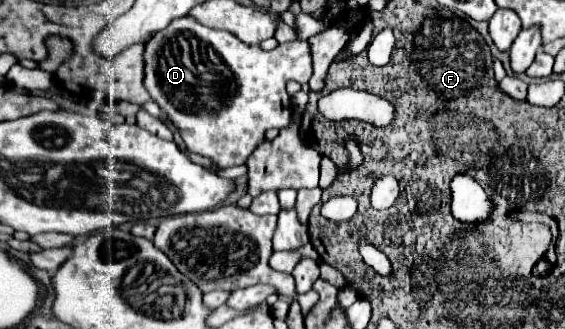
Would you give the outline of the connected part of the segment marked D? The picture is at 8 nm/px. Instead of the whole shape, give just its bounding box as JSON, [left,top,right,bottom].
[144,16,312,168]

